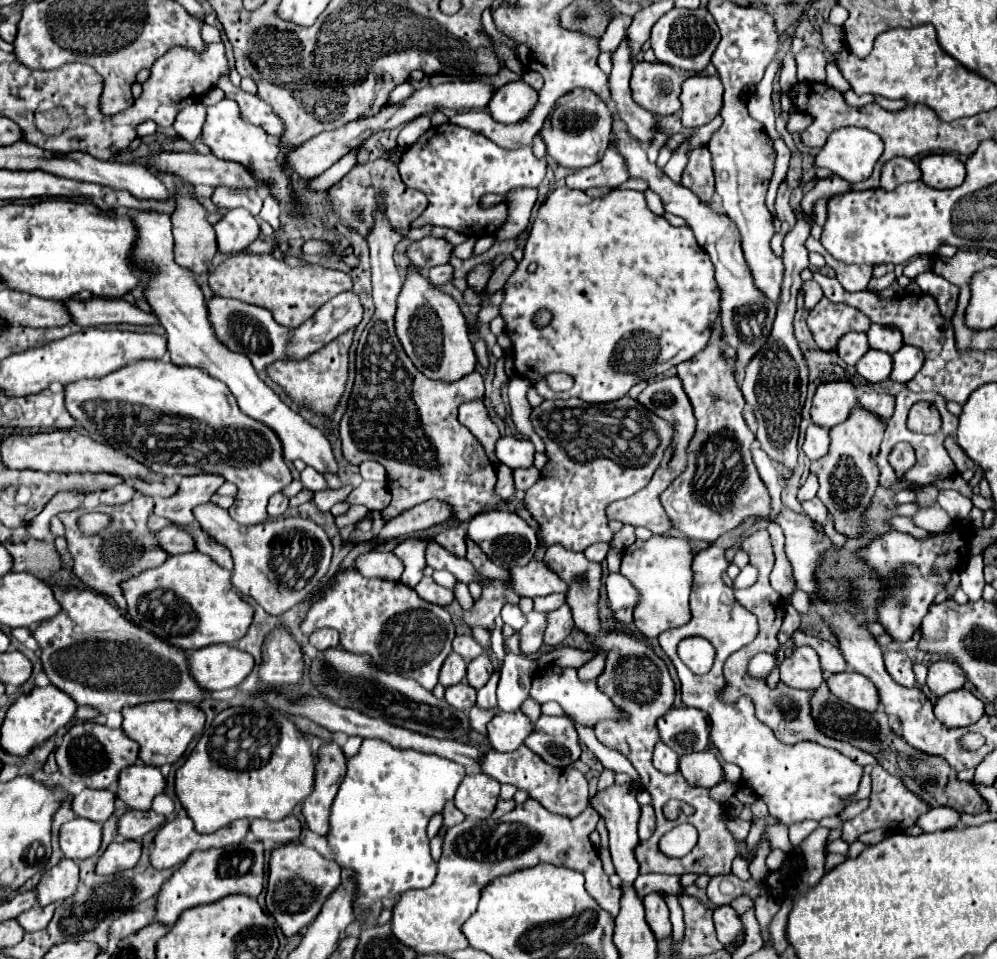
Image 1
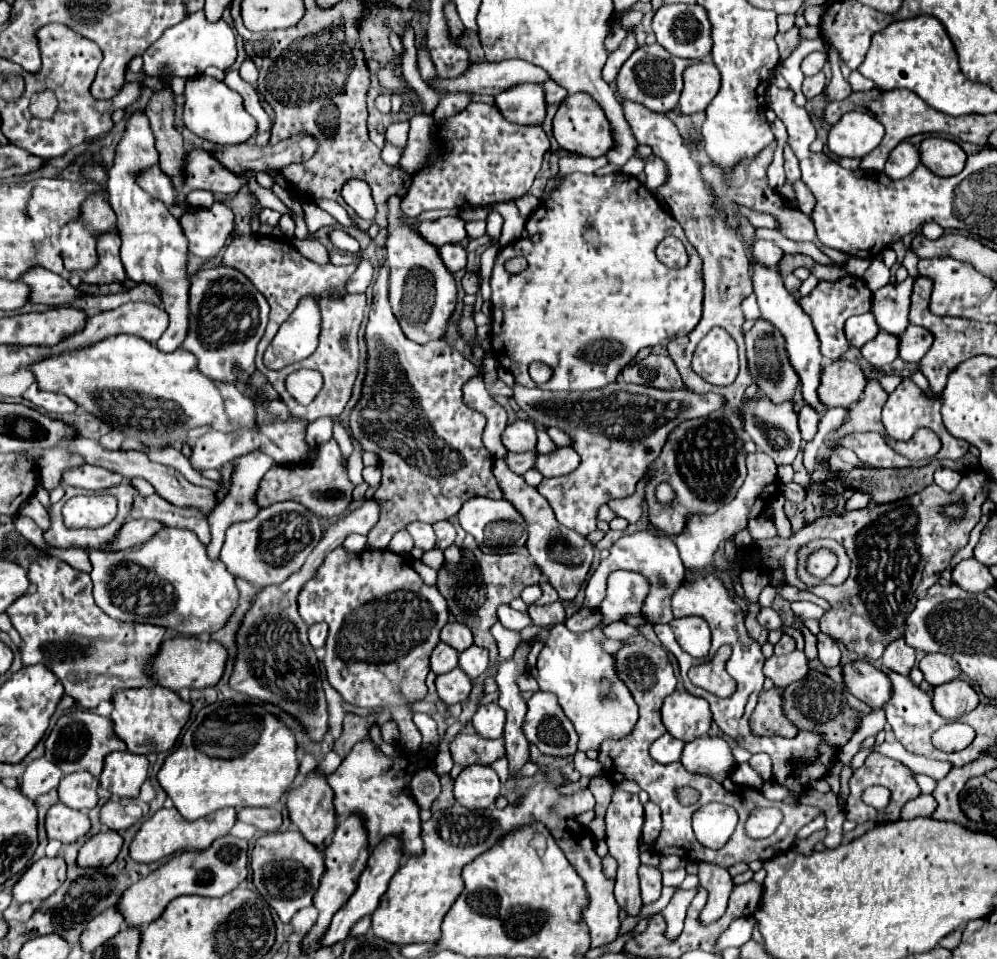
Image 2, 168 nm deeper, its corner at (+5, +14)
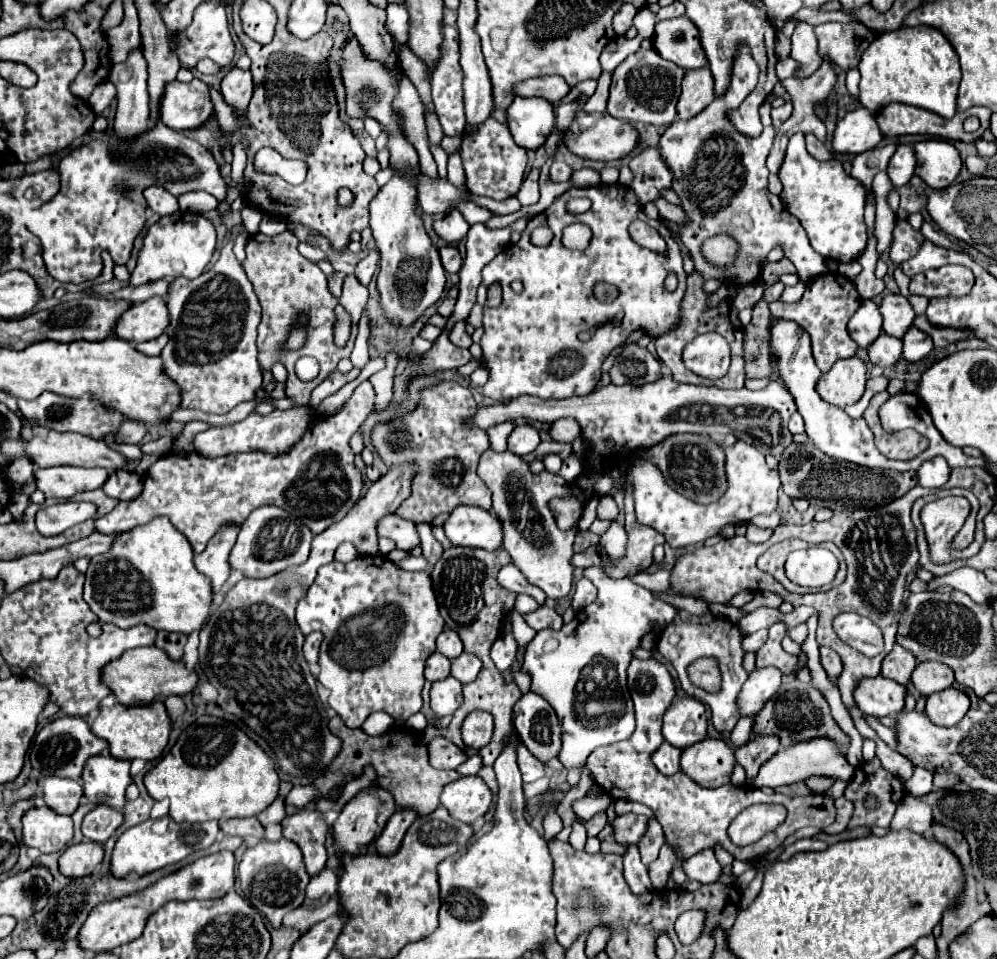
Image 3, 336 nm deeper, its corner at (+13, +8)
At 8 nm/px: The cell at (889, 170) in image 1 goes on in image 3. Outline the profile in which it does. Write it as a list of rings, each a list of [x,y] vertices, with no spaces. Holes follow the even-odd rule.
[[[901,144],[901,146],[897,148],[897,152],[893,154],[893,158],[889,160],[887,174],[889,174],[889,178],[893,180],[895,186],[903,186],[903,184],[907,184],[909,178],[913,176],[915,166],[917,166],[917,160],[915,160],[913,146]]]

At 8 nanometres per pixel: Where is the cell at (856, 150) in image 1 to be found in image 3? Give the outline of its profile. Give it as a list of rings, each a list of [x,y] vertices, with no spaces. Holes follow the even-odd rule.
[[[857,108],[853,112],[847,112],[845,118],[837,122],[833,134],[833,150],[843,156],[861,154],[879,146],[881,140],[883,134],[879,132],[875,114],[867,108]]]

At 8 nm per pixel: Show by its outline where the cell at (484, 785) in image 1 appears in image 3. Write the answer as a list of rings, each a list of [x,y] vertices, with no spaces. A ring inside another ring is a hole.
[[[463,776],[443,788],[441,804],[455,820],[473,824],[489,810],[491,790],[479,776]]]

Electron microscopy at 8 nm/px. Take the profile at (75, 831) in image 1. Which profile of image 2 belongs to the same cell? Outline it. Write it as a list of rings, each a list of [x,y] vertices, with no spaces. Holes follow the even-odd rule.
[[[59,802],[49,808],[45,828],[47,828],[49,838],[55,838],[63,844],[73,844],[89,832],[91,824],[85,812],[69,810],[65,804]]]

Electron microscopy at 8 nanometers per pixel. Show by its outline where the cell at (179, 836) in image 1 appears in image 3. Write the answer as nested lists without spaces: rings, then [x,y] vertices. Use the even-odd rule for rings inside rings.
[[[153,820],[141,822],[137,826],[133,826],[133,828],[127,828],[117,838],[117,844],[115,844],[113,854],[111,854],[111,874],[115,878],[123,878],[123,876],[129,876],[129,874],[145,876],[145,874],[155,872],[155,870],[159,870],[163,866],[177,864],[185,856],[189,856],[193,850],[209,848],[215,842],[217,834],[219,834],[219,824],[215,820],[203,822],[203,824],[177,824],[177,822],[171,820],[167,832],[161,834],[161,836],[153,834],[151,824],[153,824]]]

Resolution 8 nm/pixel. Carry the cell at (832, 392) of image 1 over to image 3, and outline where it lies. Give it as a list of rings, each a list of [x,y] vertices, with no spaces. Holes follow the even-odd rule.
[[[859,356],[837,360],[827,374],[821,374],[817,382],[819,396],[839,408],[855,404],[863,392],[867,382],[867,366]]]

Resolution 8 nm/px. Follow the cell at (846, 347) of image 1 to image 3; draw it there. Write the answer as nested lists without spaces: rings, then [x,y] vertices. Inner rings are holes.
[[[863,300],[861,308],[849,322],[849,334],[861,348],[867,348],[883,332],[881,326],[883,326],[883,316],[879,312],[879,306],[873,300]]]

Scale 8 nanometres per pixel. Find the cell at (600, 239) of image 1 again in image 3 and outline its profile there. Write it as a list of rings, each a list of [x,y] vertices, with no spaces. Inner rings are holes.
[[[601,184],[591,188],[573,188],[559,196],[545,212],[533,216],[527,224],[527,228],[521,234],[521,240],[517,244],[509,244],[495,260],[491,260],[483,268],[483,284],[477,294],[477,302],[485,308],[483,312],[483,336],[479,340],[483,348],[483,366],[489,372],[489,380],[483,386],[483,394],[493,400],[511,400],[521,394],[537,396],[543,400],[555,398],[571,398],[571,396],[583,396],[587,392],[593,392],[599,376],[601,376],[601,364],[605,358],[619,348],[619,336],[623,342],[629,338],[631,332],[637,328],[647,328],[649,336],[661,336],[667,330],[671,330],[677,324],[679,318],[679,304],[685,292],[685,270],[683,270],[683,254],[677,244],[677,240],[671,236],[671,232],[659,222],[649,220],[653,228],[659,230],[659,234],[665,238],[669,246],[669,254],[661,256],[657,252],[651,252],[639,244],[635,244],[627,232],[629,224],[633,220],[647,222],[649,218],[641,212],[641,204],[637,196],[631,192],[631,188],[621,184]],[[587,196],[591,198],[591,208],[583,214],[571,214],[567,210],[567,202],[571,198]],[[573,222],[583,222],[591,228],[593,236],[585,250],[569,250],[561,244],[561,232],[565,226]],[[539,226],[547,226],[553,232],[553,240],[547,246],[535,246],[531,244],[531,232]],[[669,272],[677,274],[679,286],[675,292],[665,292],[663,280]],[[521,280],[523,292],[511,292],[511,282]],[[597,282],[609,282],[619,288],[619,298],[615,302],[603,304],[593,296],[593,286]],[[491,284],[499,284],[503,292],[503,300],[497,308],[489,308],[487,302],[487,290]]]

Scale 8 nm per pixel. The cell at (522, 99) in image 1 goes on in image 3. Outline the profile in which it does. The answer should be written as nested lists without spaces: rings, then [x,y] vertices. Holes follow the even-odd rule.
[[[517,96],[507,110],[513,140],[525,150],[539,150],[555,128],[553,104],[543,98]]]

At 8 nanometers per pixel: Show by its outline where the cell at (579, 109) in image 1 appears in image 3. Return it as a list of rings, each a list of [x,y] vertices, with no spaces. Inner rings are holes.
[[[579,112],[571,128],[563,134],[563,144],[577,156],[589,158],[589,160],[601,160],[601,162],[611,162],[611,160],[621,160],[627,154],[631,154],[637,144],[639,144],[639,132],[625,120],[613,118],[609,112]]]

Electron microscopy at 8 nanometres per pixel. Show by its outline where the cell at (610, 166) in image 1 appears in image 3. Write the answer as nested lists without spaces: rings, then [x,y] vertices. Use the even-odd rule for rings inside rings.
[[[553,160],[551,164],[551,182],[567,182],[571,178],[571,168],[561,162],[561,160]]]

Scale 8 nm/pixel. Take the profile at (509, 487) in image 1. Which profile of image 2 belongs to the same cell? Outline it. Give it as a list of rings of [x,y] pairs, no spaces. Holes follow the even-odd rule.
[[[507,452],[505,458],[503,458],[509,466],[509,470],[513,470],[515,474],[523,476],[531,466],[533,466],[533,460],[535,460],[535,452],[523,452],[523,454],[513,454],[513,452]]]

